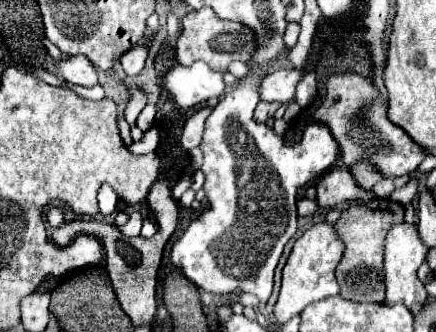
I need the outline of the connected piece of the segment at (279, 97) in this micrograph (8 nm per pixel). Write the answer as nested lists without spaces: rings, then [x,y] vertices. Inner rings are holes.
[[[277,69],[273,73],[269,73],[263,81],[261,81],[261,89],[259,89],[259,97],[261,101],[267,103],[289,103],[293,99],[295,87],[301,81],[303,71],[295,71],[295,69]]]

